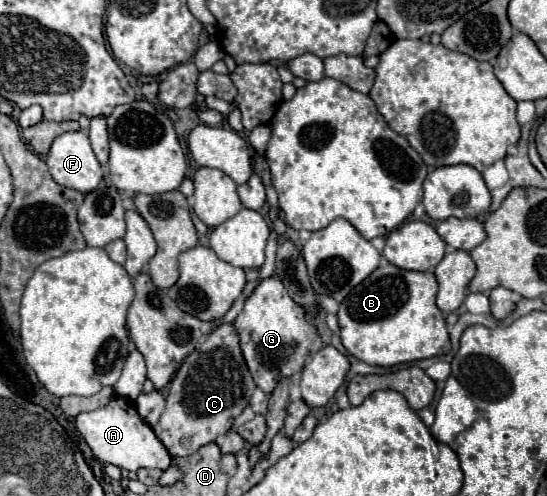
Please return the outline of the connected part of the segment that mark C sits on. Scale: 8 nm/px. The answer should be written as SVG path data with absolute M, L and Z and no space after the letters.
M222 323L206 341L190 353L168 387L166 409L154 427L156 437L164 443L172 457L196 453L202 445L216 441L218 435L230 431L234 419L248 405L256 383L246 367L240 351L240 339L234 323Z

